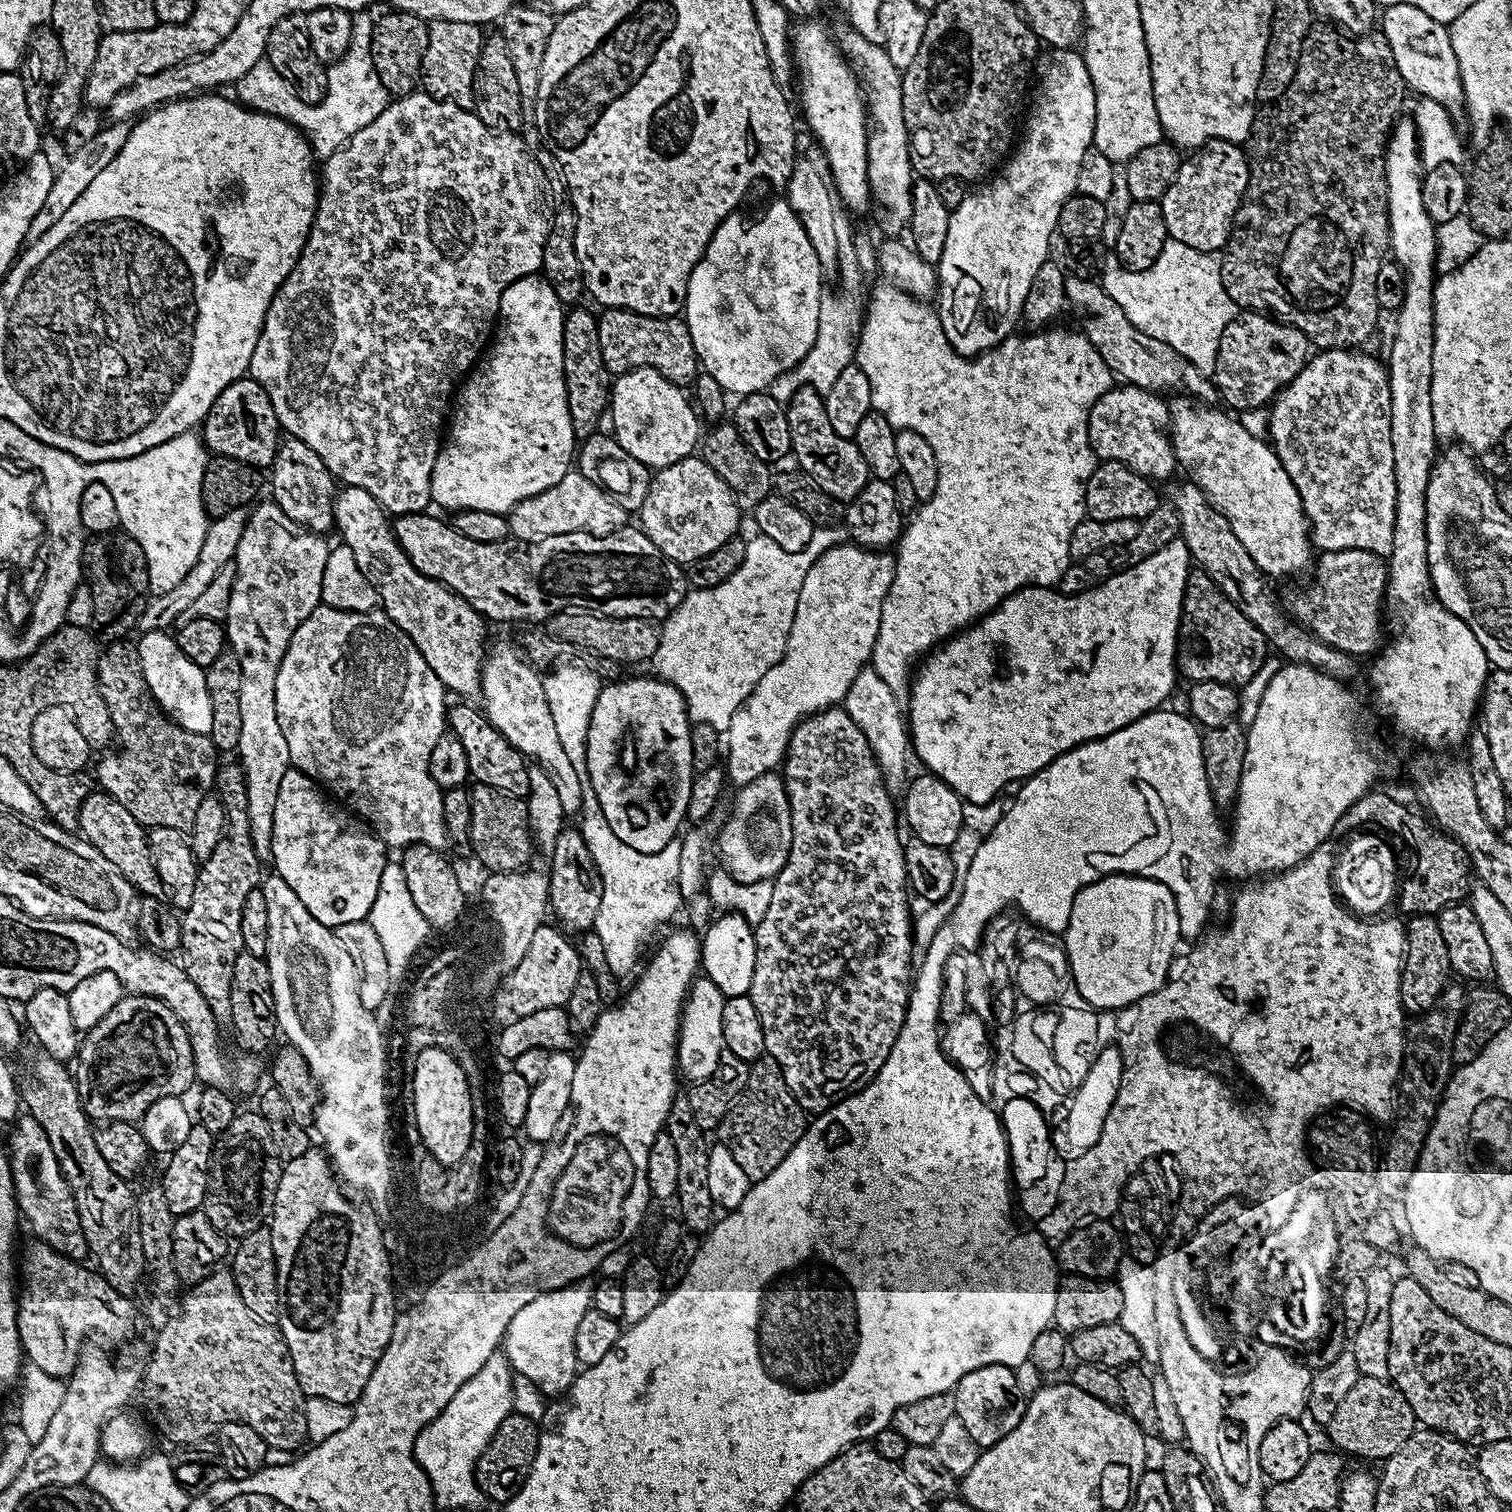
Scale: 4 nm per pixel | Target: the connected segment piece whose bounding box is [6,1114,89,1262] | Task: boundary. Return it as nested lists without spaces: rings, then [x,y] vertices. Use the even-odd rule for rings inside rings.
[[[27,1114],[16,1117],[12,1130],[6,1147],[16,1191],[16,1206],[23,1223],[25,1220],[32,1227],[31,1235],[35,1239],[58,1254],[77,1262],[83,1261],[83,1256],[89,1255],[86,1234],[82,1234],[74,1194],[60,1172],[58,1158],[54,1158],[54,1146],[50,1146],[50,1138],[46,1138],[46,1130],[42,1130],[36,1119]]]

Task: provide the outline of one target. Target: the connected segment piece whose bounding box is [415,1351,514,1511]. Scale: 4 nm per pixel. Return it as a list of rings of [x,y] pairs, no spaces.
[[[503,1351],[493,1354],[450,1398],[450,1402],[432,1419],[415,1438],[415,1460],[431,1482],[433,1505],[442,1510],[472,1508],[482,1500],[480,1487],[476,1485],[476,1464],[482,1450],[490,1442],[494,1430],[513,1411],[512,1380],[514,1373]]]

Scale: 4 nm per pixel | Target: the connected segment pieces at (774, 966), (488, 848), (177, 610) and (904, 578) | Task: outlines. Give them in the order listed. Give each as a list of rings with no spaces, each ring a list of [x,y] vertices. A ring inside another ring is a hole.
[[[833,706],[827,708],[824,712],[815,712],[813,716],[808,716],[804,720],[801,720],[796,729],[792,731],[791,738],[788,739],[788,750],[784,753],[782,761],[782,775],[784,777],[784,789],[790,802],[792,849],[788,855],[786,866],[782,866],[782,870],[774,877],[772,897],[770,898],[770,907],[766,909],[766,918],[762,918],[762,922],[755,925],[754,928],[756,934],[756,961],[754,962],[754,978],[752,979],[752,991],[750,995],[754,1002],[754,1010],[758,1010],[758,1014],[762,1018],[765,1053],[773,1056],[778,1062],[778,1066],[782,1066],[782,1074],[786,1078],[786,1086],[794,1094],[794,1098],[800,1103],[800,1107],[804,1109],[805,1113],[819,1114],[831,1108],[838,1101],[845,1100],[848,1096],[853,1096],[855,1092],[861,1092],[876,1077],[878,1070],[882,1066],[882,1062],[886,1062],[886,1058],[890,1054],[890,1050],[902,1030],[902,1022],[906,1018],[906,1010],[908,1009],[910,977],[914,972],[914,960],[912,964],[912,920],[908,917],[908,896],[910,897],[910,889],[908,886],[908,875],[906,874],[906,862],[904,861],[904,844],[902,843],[902,839],[900,840],[899,834],[896,833],[896,820],[898,824],[897,809],[896,812],[892,809],[892,800],[888,797],[887,790],[880,785],[880,780],[882,781],[880,764],[877,762],[876,755],[873,754],[870,746],[866,742],[866,734],[862,734],[862,730],[858,730],[854,718],[850,718],[850,714],[843,706]]]
[[[476,784],[471,793],[470,852],[493,873],[507,872],[510,866],[524,866],[520,864],[526,863],[532,854],[534,855],[525,801],[521,797],[499,792],[497,788],[485,784]]]
[[[235,508],[225,515],[215,517],[209,523],[206,536],[203,538],[202,547],[198,552],[198,562],[190,568],[186,578],[178,582],[178,585],[174,586],[172,590],[161,592],[149,599],[137,624],[137,629],[141,633],[165,631],[173,627],[184,616],[187,607],[206,590],[207,586],[210,586],[216,573],[225,569],[233,561],[238,540],[241,537],[242,530],[245,528],[247,513],[245,508]]]
[[[883,282],[872,292],[872,297],[867,297],[866,307],[862,312],[862,323],[860,325],[860,336],[856,340],[856,363],[862,370],[862,374],[866,374],[866,379],[870,381],[870,394],[872,395],[872,406],[874,411],[882,414],[886,418],[886,422],[890,422],[890,426],[899,431],[914,430],[914,434],[922,434],[922,438],[926,438],[926,442],[930,442],[930,450],[934,450],[934,458],[938,458],[938,490],[929,500],[923,501],[917,507],[914,515],[911,517],[910,523],[903,529],[902,535],[895,545],[894,555],[896,557],[896,569],[894,570],[894,578],[888,587],[886,598],[882,602],[882,618],[878,622],[878,638],[874,642],[874,650],[872,651],[872,659],[870,666],[878,674],[878,678],[882,678],[882,682],[886,682],[886,686],[890,686],[890,690],[894,690],[900,694],[909,687],[910,681],[914,676],[914,669],[917,667],[918,659],[916,656],[923,657],[925,654],[931,653],[933,649],[944,643],[945,640],[956,635],[957,632],[964,631],[965,628],[981,621],[988,613],[993,612],[997,606],[1011,592],[1017,592],[1020,588],[1029,586],[1056,586],[1059,585],[1062,574],[1070,563],[1070,534],[1074,534],[1074,526],[1078,526],[1080,521],[1085,519],[1084,511],[1084,484],[1090,478],[1092,471],[1096,469],[1098,457],[1092,451],[1090,446],[1090,438],[1088,437],[1088,415],[1094,406],[1094,402],[1098,402],[1098,398],[1102,398],[1102,394],[1106,394],[1114,386],[1114,377],[1110,369],[1106,366],[1106,362],[1102,362],[1102,354],[1098,354],[1098,350],[1094,350],[1094,346],[1090,346],[1090,342],[1085,338],[1083,331],[1067,332],[1064,328],[1056,329],[1056,326],[1049,327],[1047,330],[1036,330],[1033,336],[1019,336],[1013,334],[1007,340],[1003,340],[998,347],[991,348],[988,352],[982,352],[979,356],[967,357],[959,356],[958,353],[950,346],[950,342],[946,338],[946,334],[942,330],[942,322],[940,321],[939,311],[935,307],[932,308],[931,303],[925,302],[923,299],[917,298],[910,292],[904,291],[903,288],[892,282]]]

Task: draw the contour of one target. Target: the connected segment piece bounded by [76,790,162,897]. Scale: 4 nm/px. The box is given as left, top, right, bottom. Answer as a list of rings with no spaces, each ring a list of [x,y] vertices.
[[[103,790],[89,791],[88,797],[82,802],[76,823],[79,835],[90,846],[94,846],[94,850],[98,850],[98,854],[102,854],[102,858],[106,858],[106,862],[110,862],[110,866],[122,874],[122,878],[129,880],[137,893],[155,897],[161,895],[160,879],[148,849],[148,833],[144,825],[136,821],[134,814],[122,806],[122,802]]]

